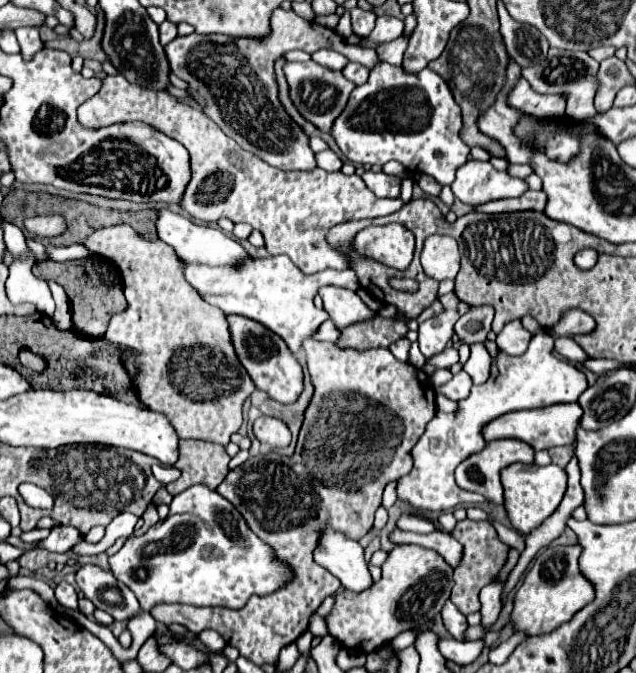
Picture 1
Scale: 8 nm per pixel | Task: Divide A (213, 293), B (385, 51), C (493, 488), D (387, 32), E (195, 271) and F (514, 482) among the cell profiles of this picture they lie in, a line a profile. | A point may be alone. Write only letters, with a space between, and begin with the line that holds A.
A E
B
C
D
F

